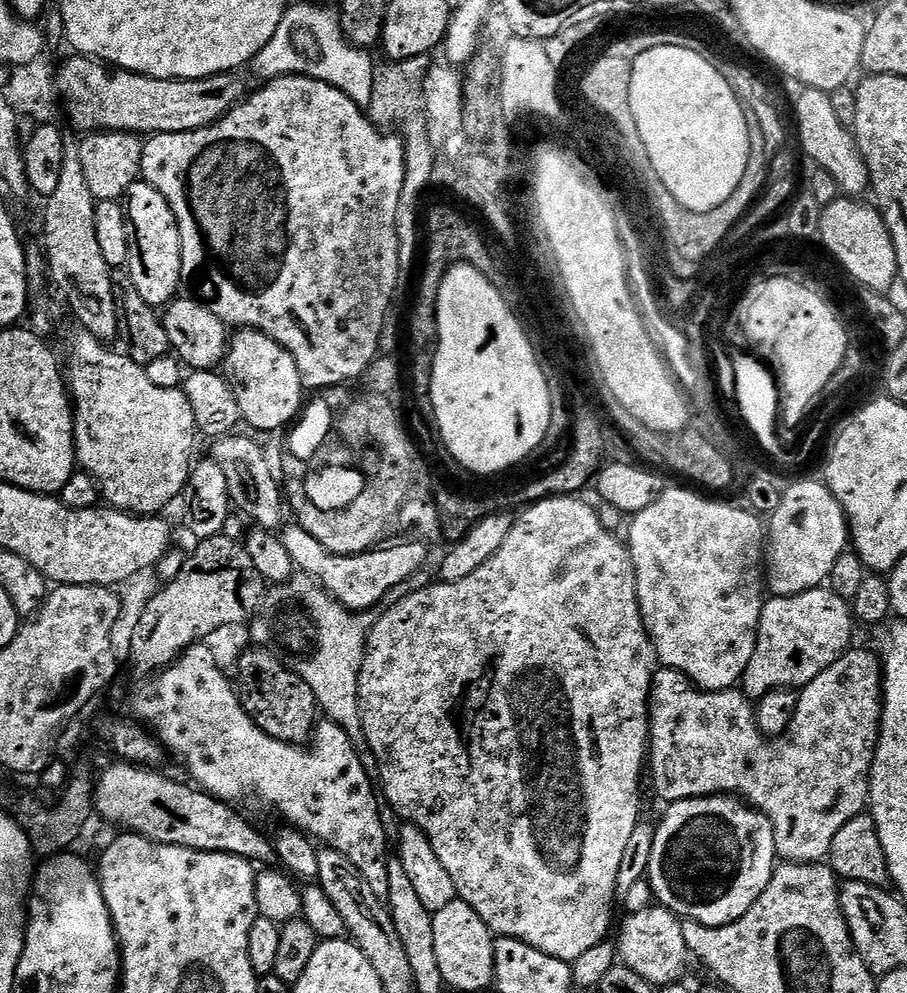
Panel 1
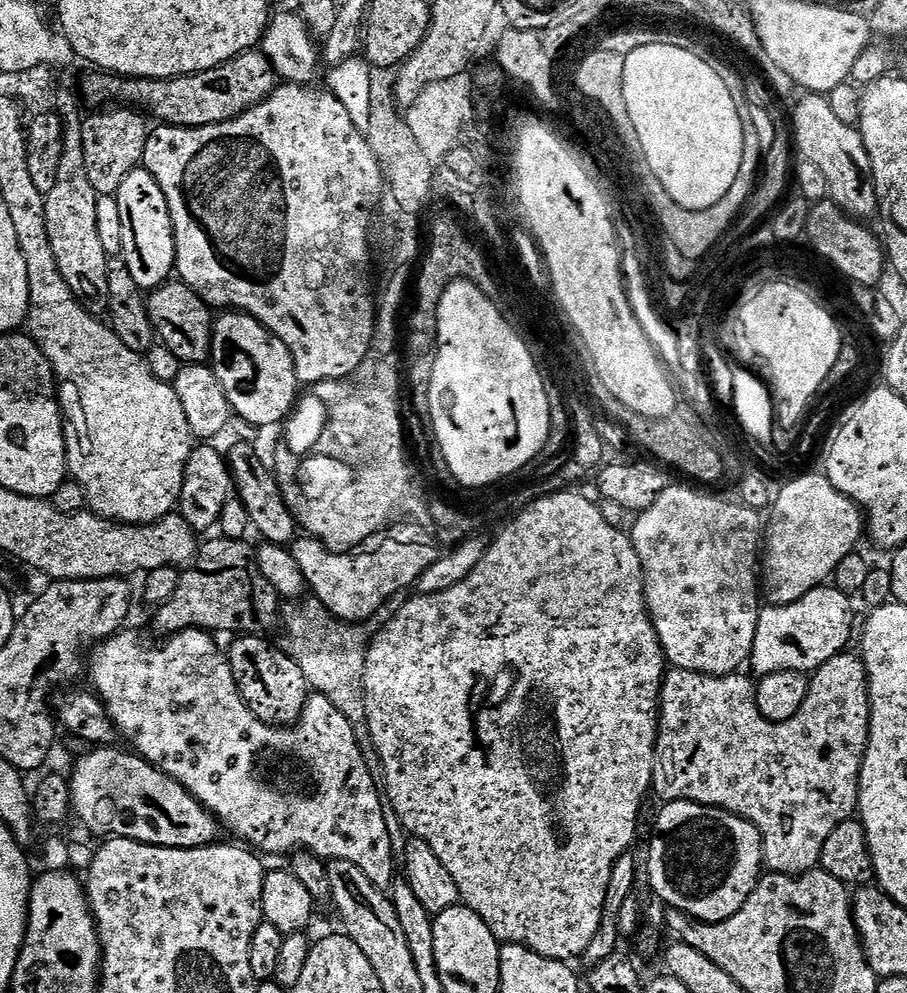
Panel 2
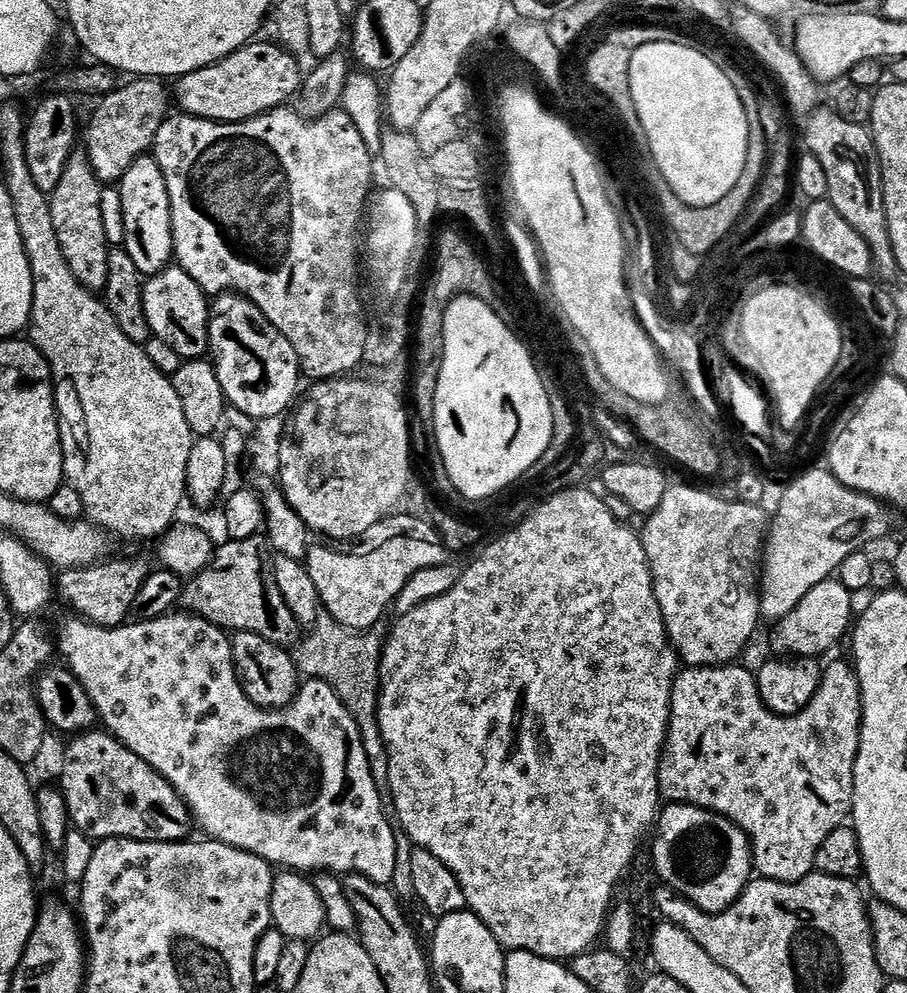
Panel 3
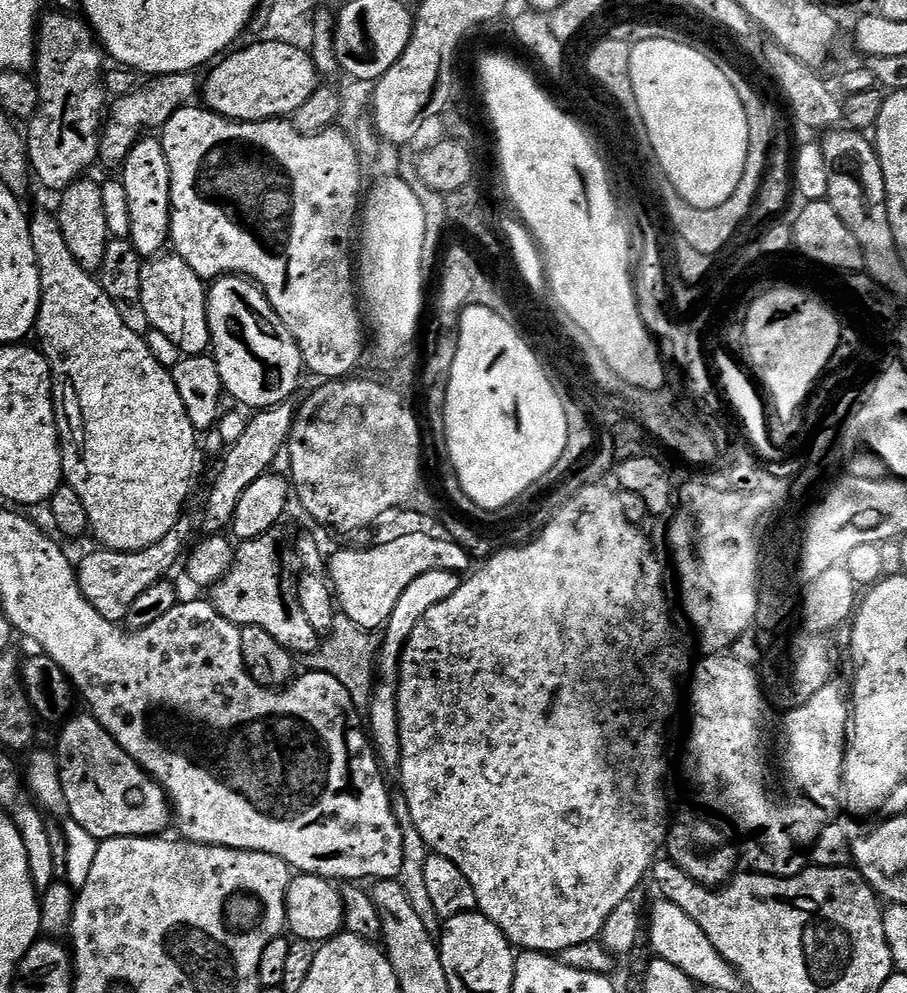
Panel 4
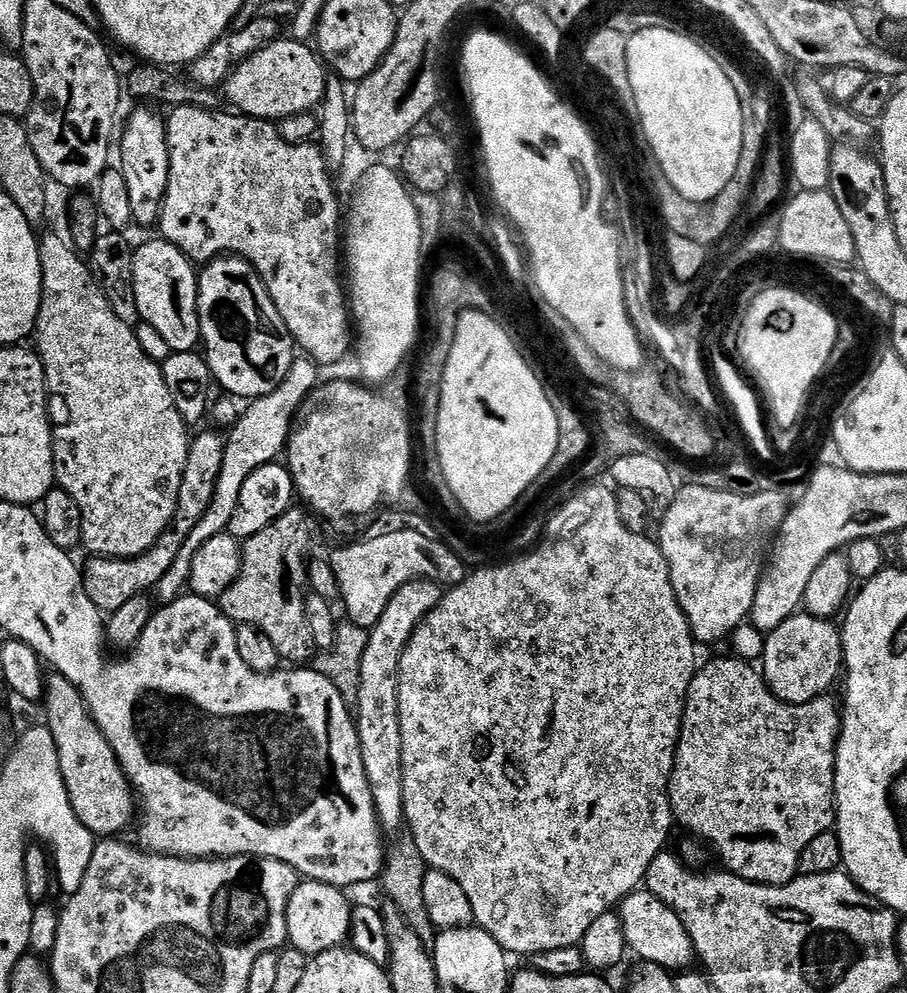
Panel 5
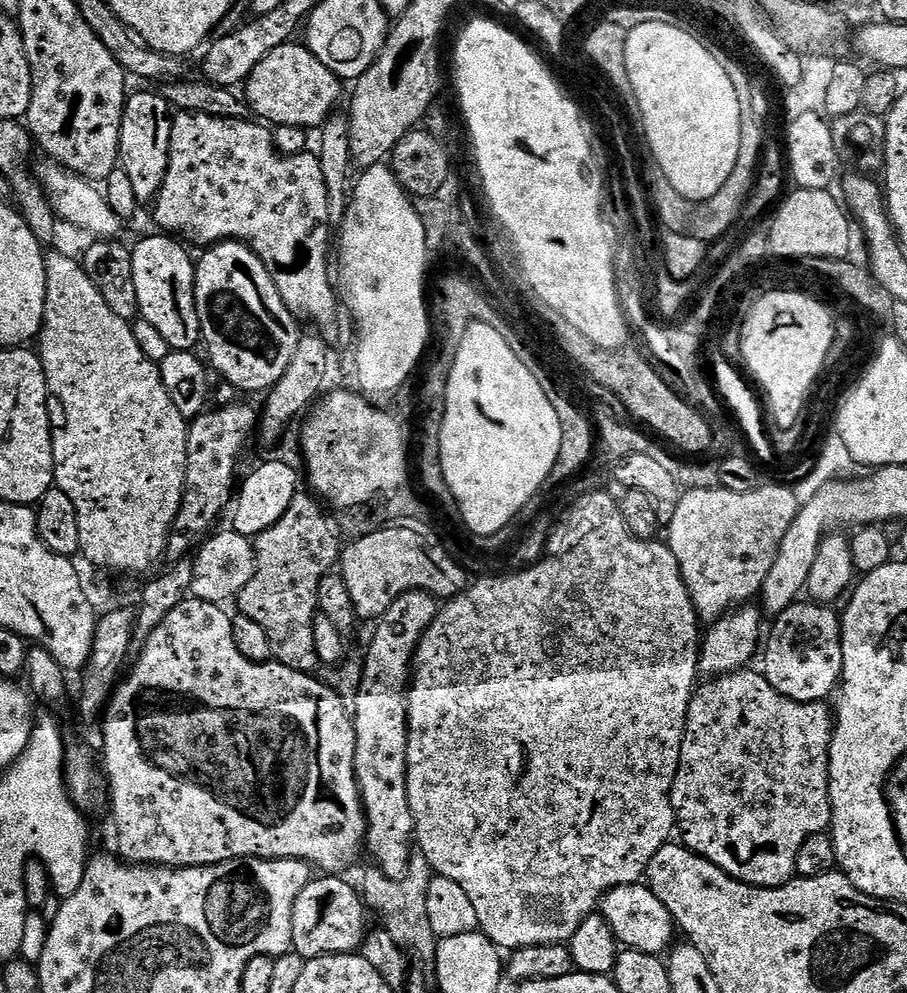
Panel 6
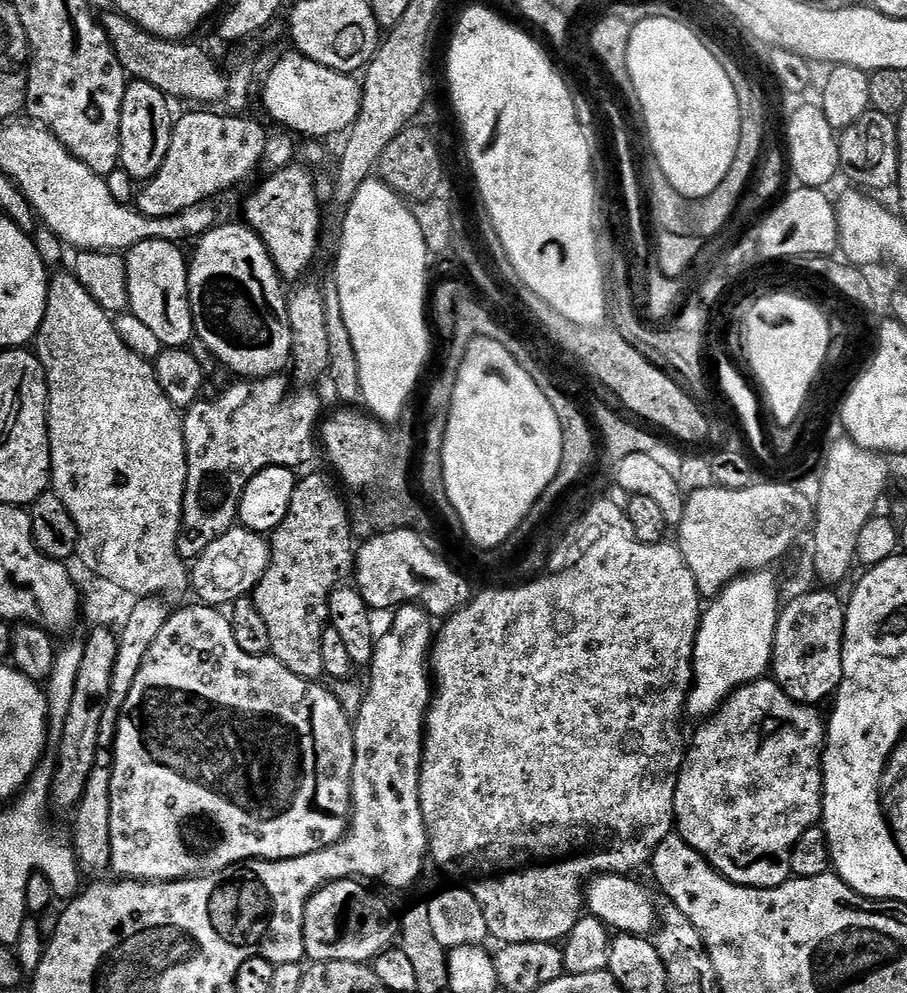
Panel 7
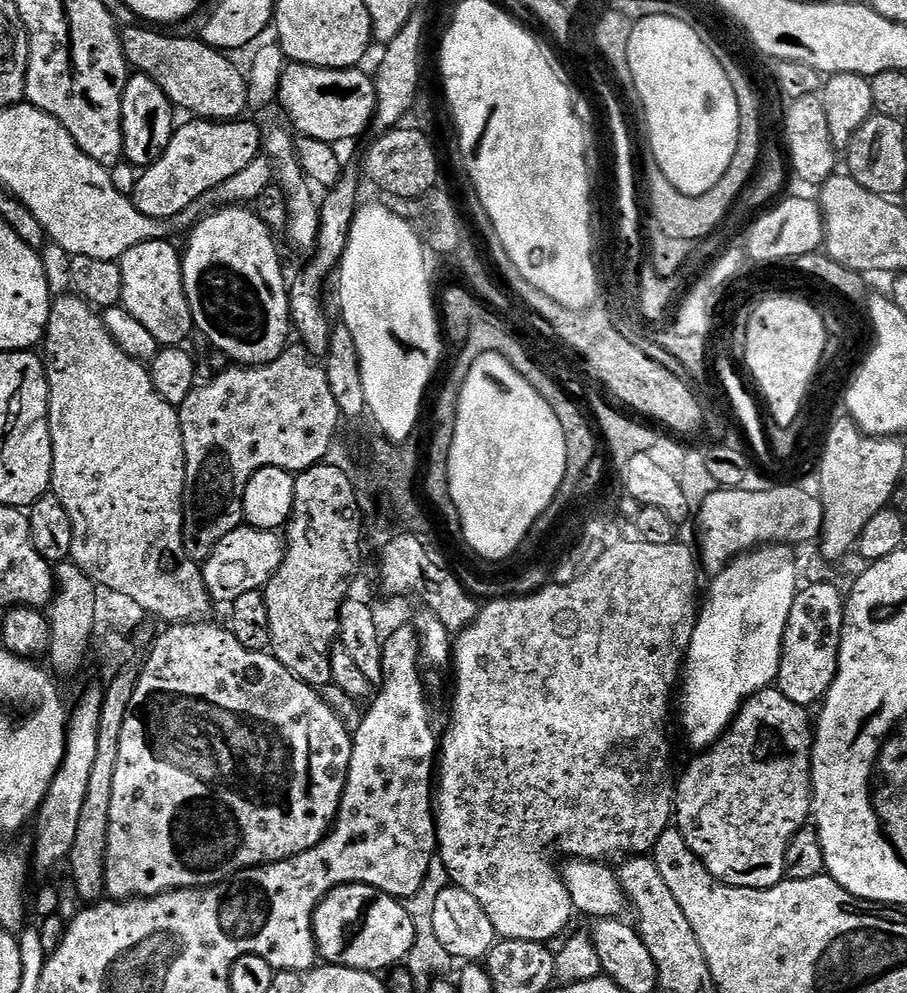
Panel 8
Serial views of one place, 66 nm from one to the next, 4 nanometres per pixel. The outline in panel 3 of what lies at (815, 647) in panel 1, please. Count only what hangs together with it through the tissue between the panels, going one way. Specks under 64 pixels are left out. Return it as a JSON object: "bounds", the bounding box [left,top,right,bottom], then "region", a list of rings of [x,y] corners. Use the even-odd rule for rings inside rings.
{"bounds":[772,578,853,658],"region":[[[829,578],[814,586],[810,594],[806,594],[806,598],[775,625],[772,644],[780,651],[777,653],[788,658],[820,658],[823,652],[830,651],[844,635],[844,639],[849,635],[853,627],[852,600],[853,593],[848,592],[839,579]]]}

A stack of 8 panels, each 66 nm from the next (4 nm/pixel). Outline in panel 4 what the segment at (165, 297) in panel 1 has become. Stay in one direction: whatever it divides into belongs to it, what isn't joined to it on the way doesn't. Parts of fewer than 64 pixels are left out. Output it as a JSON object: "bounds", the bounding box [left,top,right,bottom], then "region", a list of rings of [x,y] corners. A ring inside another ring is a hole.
{"bounds":[122,134,172,258],"region":[[[148,134],[140,139],[130,150],[122,165],[122,179],[126,186],[126,202],[130,204],[130,234],[134,250],[141,258],[155,258],[165,251],[170,240],[172,227],[172,195],[170,194],[170,166],[166,162],[166,150],[155,135]]]}

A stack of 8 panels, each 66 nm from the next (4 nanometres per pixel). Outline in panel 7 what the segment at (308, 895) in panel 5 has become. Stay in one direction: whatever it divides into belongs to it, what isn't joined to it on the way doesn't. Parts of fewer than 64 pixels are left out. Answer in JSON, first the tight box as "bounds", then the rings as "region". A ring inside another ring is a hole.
{"bounds":[304,879,398,964],"region":[[[359,879],[335,880],[322,886],[304,907],[304,954],[312,962],[368,964],[393,947],[398,920],[388,904]]]}

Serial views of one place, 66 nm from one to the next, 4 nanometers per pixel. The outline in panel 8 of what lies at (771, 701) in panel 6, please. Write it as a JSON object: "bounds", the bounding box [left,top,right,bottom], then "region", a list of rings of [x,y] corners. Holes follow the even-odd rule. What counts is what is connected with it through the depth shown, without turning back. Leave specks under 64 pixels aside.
{"bounds":[674,686,814,888],"region":[[[769,686],[761,692],[756,692],[751,698],[745,700],[732,724],[725,729],[723,736],[710,748],[703,749],[688,764],[688,769],[680,776],[680,785],[674,788],[674,824],[682,834],[686,846],[706,866],[706,870],[723,884],[735,888],[772,888],[785,879],[784,854],[790,838],[798,829],[809,823],[812,810],[812,741],[814,739],[814,724],[808,721],[809,709],[802,704],[790,702],[786,694],[780,692],[779,687]]]}

